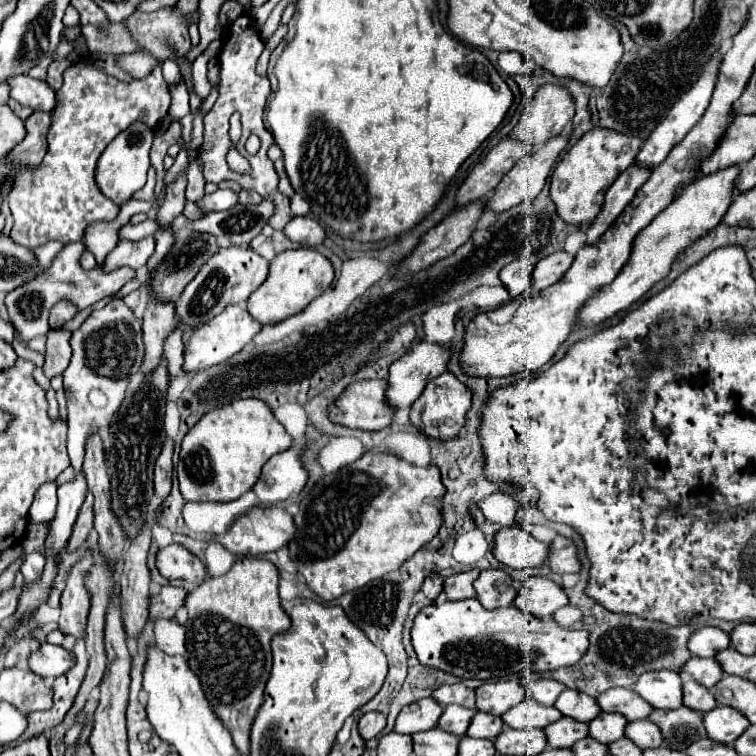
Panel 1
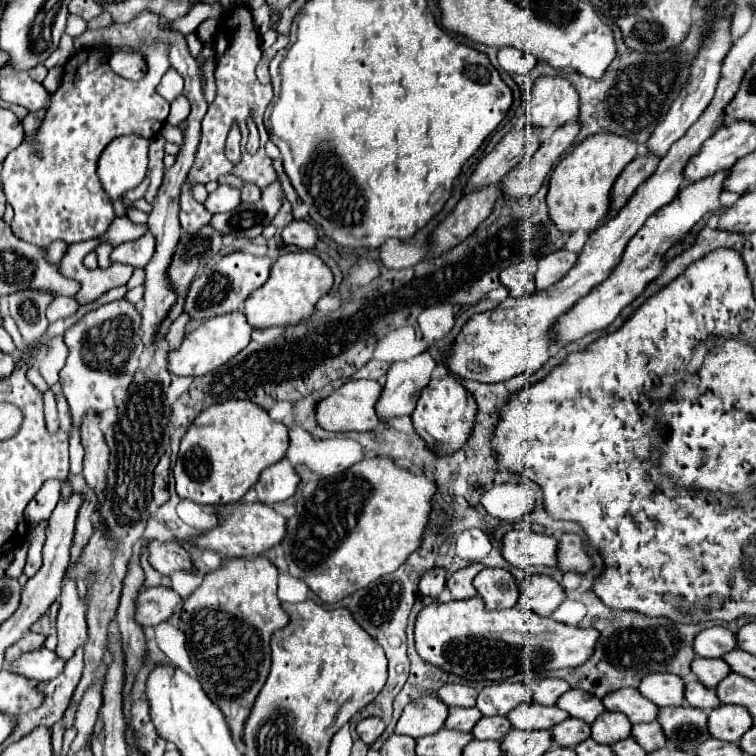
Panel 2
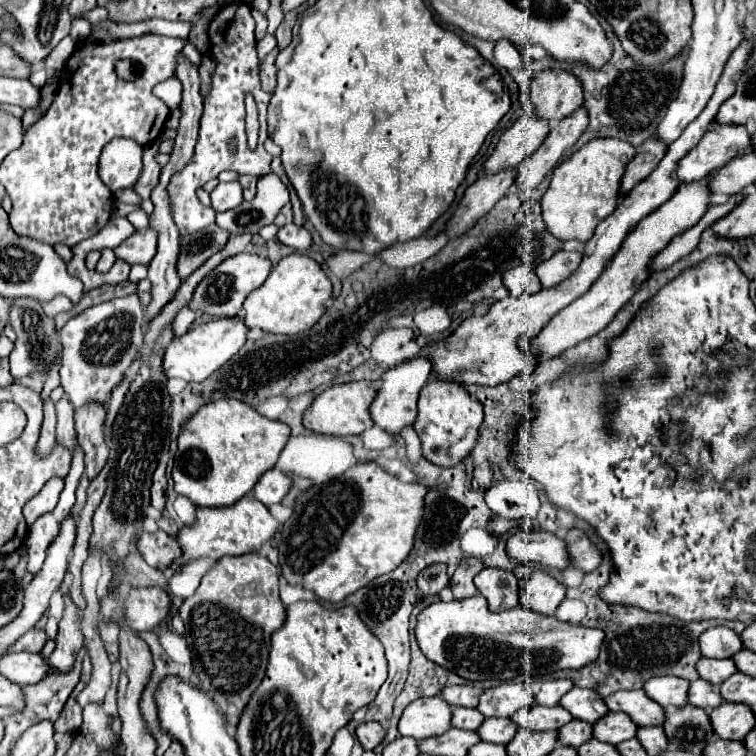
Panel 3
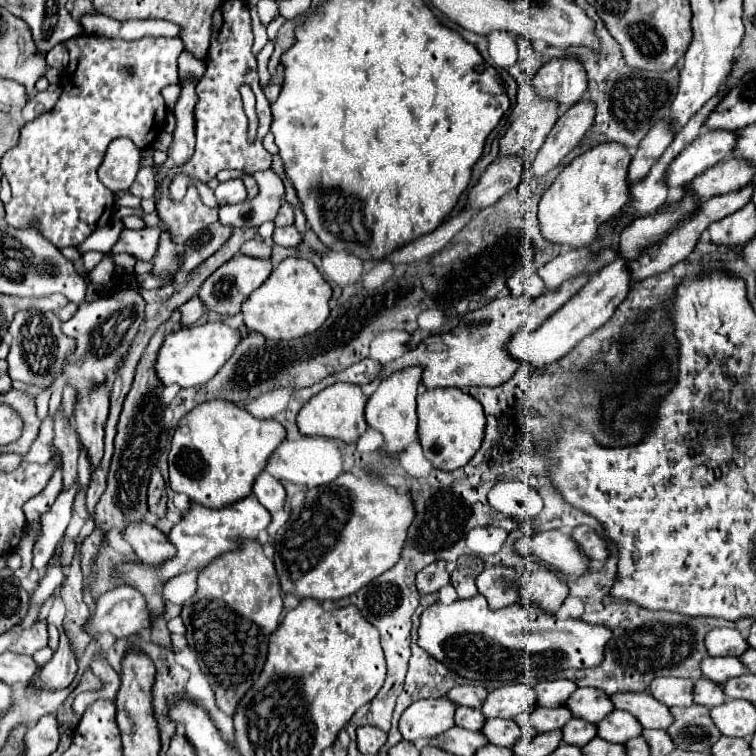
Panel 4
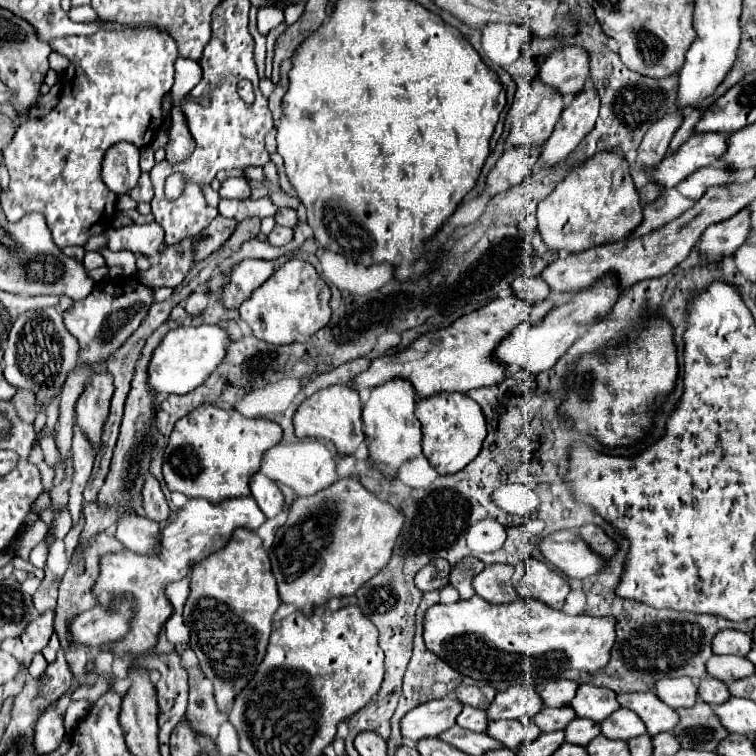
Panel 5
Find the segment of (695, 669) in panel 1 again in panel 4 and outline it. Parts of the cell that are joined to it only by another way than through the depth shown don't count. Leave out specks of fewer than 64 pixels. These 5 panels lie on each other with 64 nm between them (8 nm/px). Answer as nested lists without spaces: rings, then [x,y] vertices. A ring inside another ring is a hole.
[[[706,656],[702,660],[702,672],[708,680],[718,682],[718,684],[726,684],[730,678],[746,674],[748,668],[736,656],[720,656],[720,658]]]

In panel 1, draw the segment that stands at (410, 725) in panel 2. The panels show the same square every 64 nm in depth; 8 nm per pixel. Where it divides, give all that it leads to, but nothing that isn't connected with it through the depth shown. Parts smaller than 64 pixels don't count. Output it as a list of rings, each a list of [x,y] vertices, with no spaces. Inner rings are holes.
[[[422,698],[418,702],[412,702],[402,708],[402,712],[396,718],[394,732],[398,734],[416,734],[424,730],[432,730],[438,726],[438,720],[442,716],[442,706],[434,698]]]

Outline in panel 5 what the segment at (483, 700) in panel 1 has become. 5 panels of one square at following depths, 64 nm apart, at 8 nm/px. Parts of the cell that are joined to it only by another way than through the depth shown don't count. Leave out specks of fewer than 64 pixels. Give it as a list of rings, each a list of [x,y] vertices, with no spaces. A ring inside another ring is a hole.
[[[510,686],[504,692],[498,692],[494,702],[490,704],[490,710],[486,710],[490,720],[500,718],[534,718],[542,710],[544,702],[538,696],[534,686]]]

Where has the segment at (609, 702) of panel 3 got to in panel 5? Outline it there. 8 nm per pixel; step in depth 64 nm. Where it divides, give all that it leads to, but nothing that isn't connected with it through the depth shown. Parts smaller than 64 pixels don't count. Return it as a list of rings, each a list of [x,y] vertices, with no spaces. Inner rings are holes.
[[[634,692],[634,694],[620,694],[618,704],[622,708],[628,708],[636,712],[642,722],[646,724],[648,732],[660,734],[660,732],[672,732],[676,724],[680,722],[680,716],[670,706],[662,704],[660,698],[656,698],[654,692]]]

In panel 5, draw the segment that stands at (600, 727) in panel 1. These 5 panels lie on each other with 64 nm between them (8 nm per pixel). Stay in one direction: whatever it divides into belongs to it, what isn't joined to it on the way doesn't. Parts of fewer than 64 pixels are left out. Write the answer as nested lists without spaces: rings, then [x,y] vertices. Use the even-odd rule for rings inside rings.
[[[620,708],[602,722],[602,734],[612,740],[630,740],[646,732],[644,722],[632,710]]]

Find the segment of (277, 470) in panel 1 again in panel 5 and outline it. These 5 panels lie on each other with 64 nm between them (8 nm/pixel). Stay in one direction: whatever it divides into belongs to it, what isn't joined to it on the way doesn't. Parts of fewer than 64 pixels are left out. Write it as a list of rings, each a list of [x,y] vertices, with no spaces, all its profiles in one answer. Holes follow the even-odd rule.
[[[260,472],[250,478],[250,492],[258,502],[260,510],[266,514],[266,518],[274,518],[284,508],[284,496],[280,488]]]

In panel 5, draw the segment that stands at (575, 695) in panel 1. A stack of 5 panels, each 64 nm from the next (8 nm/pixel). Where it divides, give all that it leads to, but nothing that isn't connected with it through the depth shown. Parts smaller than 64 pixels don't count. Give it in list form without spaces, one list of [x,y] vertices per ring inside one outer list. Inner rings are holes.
[[[582,684],[570,706],[576,710],[580,718],[590,718],[596,722],[602,722],[604,718],[608,718],[612,712],[620,708],[614,690],[592,686],[592,684]]]

